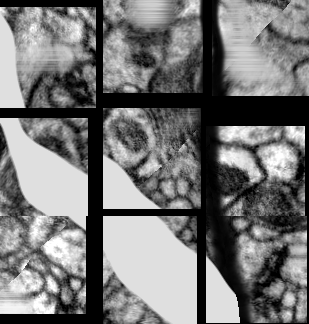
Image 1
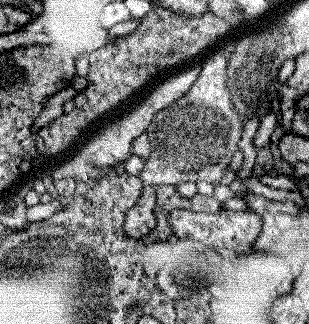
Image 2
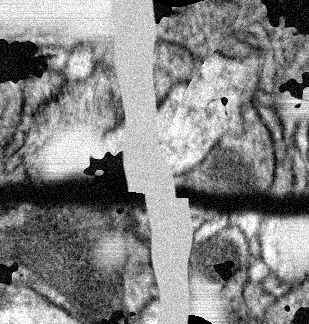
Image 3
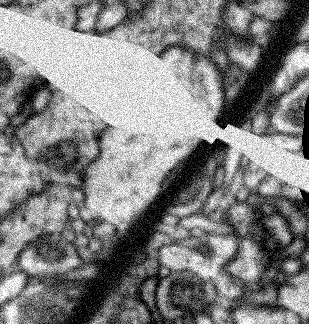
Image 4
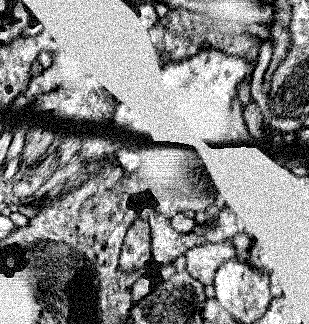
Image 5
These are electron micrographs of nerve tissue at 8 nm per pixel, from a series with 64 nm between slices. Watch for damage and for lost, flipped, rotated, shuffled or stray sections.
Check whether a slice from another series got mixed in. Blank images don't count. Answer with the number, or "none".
1

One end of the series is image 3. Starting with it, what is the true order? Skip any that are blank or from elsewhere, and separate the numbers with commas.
3, 5, 2, 4

